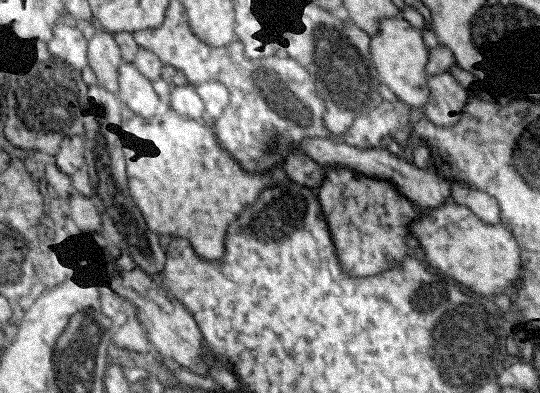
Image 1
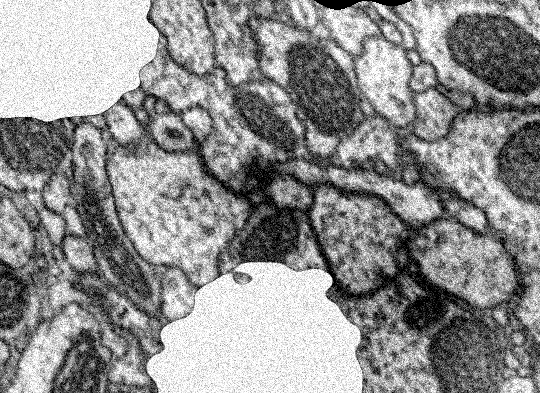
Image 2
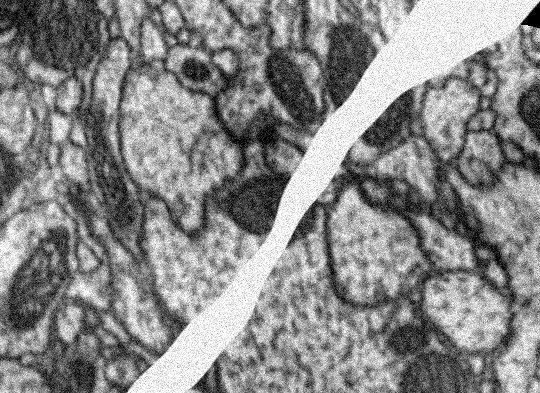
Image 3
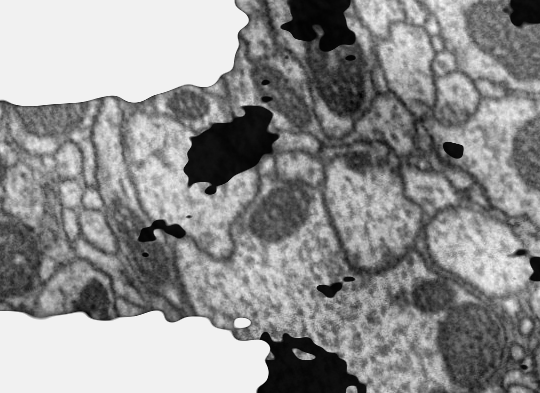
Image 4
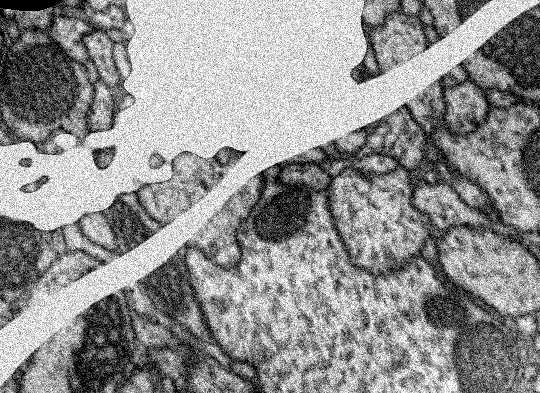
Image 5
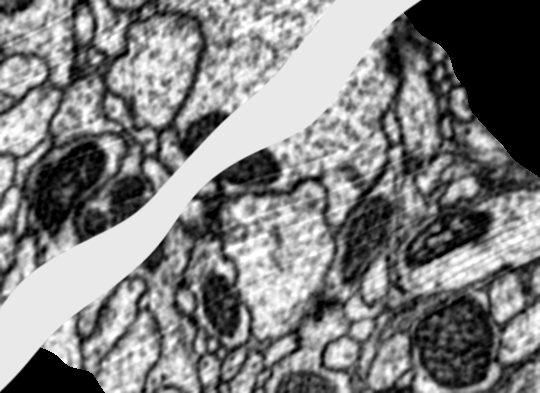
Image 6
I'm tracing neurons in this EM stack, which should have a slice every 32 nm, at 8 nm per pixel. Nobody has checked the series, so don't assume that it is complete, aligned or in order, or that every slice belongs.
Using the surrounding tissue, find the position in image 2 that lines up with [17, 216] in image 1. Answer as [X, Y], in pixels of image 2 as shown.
[8, 255]

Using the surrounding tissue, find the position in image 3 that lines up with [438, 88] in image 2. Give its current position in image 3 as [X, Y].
[490, 132]

